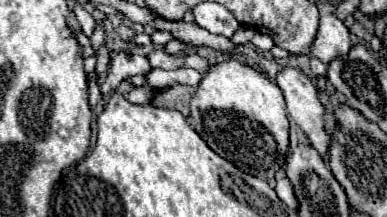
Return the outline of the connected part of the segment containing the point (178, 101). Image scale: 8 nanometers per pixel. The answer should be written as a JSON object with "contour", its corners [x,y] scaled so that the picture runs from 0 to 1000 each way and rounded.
{"contour":[[[439,396],[439,406],[419,406],[419,415],[403,415],[398,433],[398,461],[393,479],[398,488],[413,488],[413,498],[450,498],[460,516],[470,516],[470,535],[491,535],[491,507],[486,507],[486,479],[491,479],[491,452],[501,442],[506,406],[496,396]]]}

